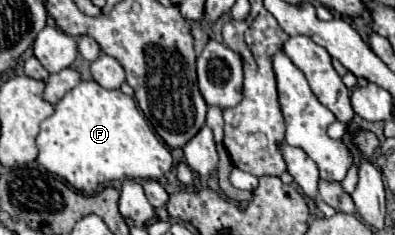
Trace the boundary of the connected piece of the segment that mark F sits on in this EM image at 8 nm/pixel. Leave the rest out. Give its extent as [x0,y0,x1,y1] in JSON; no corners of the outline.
[36,81,172,193]

